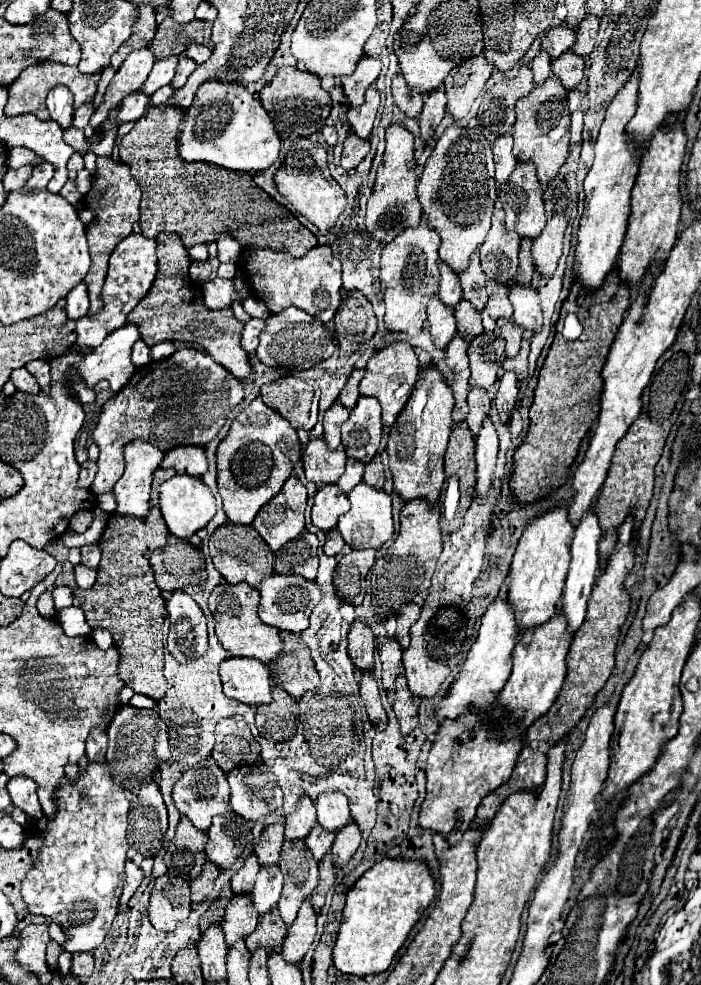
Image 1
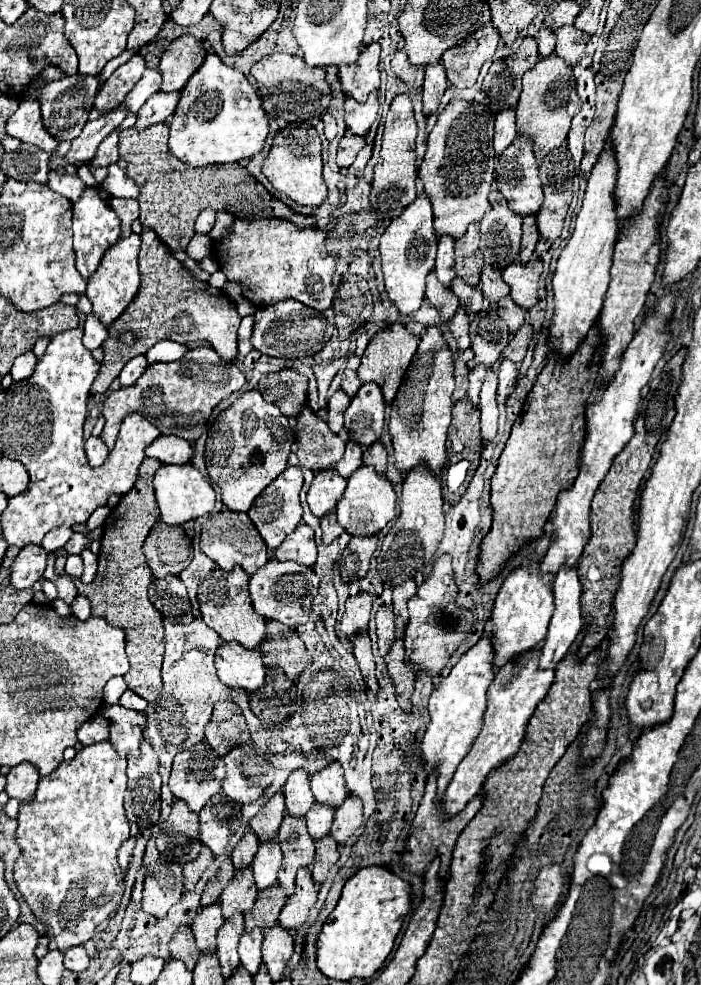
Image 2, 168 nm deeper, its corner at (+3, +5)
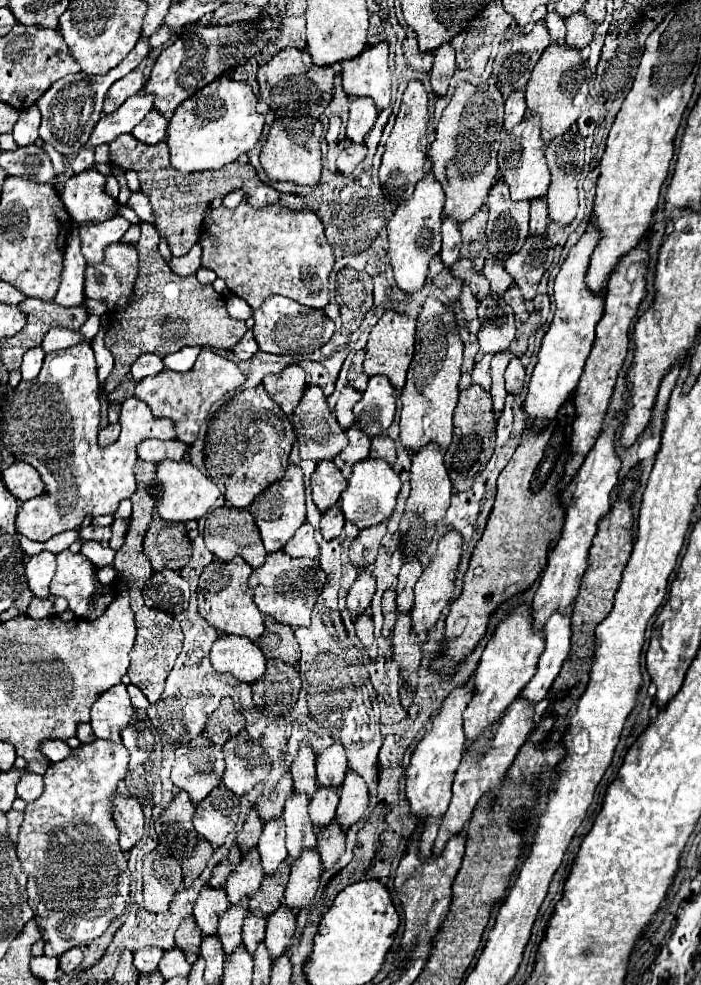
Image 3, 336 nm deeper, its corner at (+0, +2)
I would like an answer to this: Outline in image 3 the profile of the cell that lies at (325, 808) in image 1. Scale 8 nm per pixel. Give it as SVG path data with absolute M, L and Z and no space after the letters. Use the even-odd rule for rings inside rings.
M333 743L321 757L317 757L317 781L321 787L341 789L347 773L347 757L341 743Z

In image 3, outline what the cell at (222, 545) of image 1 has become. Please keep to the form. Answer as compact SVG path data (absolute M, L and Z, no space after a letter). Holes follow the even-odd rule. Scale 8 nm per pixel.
M219 507L219 509L213 509L211 513L207 513L205 517L205 531L203 531L203 537L205 537L205 547L219 559L219 561L231 561L233 557L243 557L253 569L261 567L267 559L267 551L263 547L263 541L261 541L261 535L259 535L259 529L253 521L253 515L249 513L249 509L235 509L235 507Z

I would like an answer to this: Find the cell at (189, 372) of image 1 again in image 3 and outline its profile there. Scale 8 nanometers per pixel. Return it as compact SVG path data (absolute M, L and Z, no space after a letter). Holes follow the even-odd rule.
M201 349L193 369L189 369L185 373L175 373L171 369L163 369L161 373L157 373L153 377L145 377L143 381L137 383L135 397L149 405L149 409L153 411L155 417L171 419L175 423L177 439L191 445L191 443L195 443L195 439L199 435L199 427L207 419L211 405L215 401L219 401L221 397L225 397L227 393L241 387L243 383L245 383L245 375L233 361L213 353L211 349Z

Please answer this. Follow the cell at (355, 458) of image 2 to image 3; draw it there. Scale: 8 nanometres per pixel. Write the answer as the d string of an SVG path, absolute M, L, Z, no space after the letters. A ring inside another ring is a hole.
M349 427L347 429L347 439L349 439L349 445L345 447L345 451L341 451L341 459L349 465L355 465L359 461L365 461L369 457L369 445L371 445L371 439L357 427Z

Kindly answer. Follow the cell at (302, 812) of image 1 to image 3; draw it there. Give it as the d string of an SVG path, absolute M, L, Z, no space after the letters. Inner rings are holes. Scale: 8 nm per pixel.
M303 745L299 749L299 755L291 765L291 775L295 791L313 797L313 791L317 791L317 777L315 777L315 755L309 745Z

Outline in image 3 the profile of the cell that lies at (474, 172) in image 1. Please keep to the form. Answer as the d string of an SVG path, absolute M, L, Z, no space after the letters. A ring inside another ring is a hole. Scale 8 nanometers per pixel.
M459 83L449 105L445 107L437 131L435 131L435 141L429 147L429 159L433 163L433 175L441 183L445 191L445 207L443 215L449 219L455 219L457 223L463 223L471 219L483 205L489 195L489 189L493 187L495 175L497 175L497 151L499 151L499 141L501 141L501 129L503 129L503 95L497 91L495 83L481 83L481 85L471 85L471 83Z

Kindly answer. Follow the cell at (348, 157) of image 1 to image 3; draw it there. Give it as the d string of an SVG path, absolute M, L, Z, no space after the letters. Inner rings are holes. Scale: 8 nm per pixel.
M351 143L349 147L345 147L341 151L341 155L337 157L337 169L343 173L343 175L351 175L351 171L365 159L367 155L367 147L361 143L361 145L355 145Z

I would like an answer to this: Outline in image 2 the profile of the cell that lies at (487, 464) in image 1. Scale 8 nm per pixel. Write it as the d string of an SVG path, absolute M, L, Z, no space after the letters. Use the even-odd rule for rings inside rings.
M488 368L486 380L480 392L480 410L482 410L482 438L488 444L498 430L498 404L496 404L496 388L498 376L492 368Z

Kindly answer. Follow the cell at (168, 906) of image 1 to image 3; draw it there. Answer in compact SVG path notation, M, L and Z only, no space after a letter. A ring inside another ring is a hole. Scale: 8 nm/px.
M151 851L143 859L143 897L149 913L167 913L173 895L181 889L181 861L161 851Z

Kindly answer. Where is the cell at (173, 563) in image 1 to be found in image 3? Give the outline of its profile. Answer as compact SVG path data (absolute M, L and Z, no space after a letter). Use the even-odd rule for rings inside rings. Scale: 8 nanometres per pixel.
M155 513L145 533L143 553L149 557L155 571L183 569L191 559L191 541L185 523L169 523Z

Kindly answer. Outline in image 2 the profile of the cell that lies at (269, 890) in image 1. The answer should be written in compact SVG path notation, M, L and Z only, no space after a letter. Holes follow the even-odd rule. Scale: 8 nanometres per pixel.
M262 840L258 846L258 852L254 856L254 878L258 890L266 890L270 884L276 882L278 870L282 862L282 850L278 840Z

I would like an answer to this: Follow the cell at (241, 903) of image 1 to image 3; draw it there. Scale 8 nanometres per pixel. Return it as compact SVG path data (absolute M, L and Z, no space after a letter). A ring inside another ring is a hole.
M253 849L247 855L243 855L241 863L237 865L237 869L229 875L229 879L225 883L229 903L237 905L243 897L255 895L261 887L261 881L263 881L261 861L257 855L257 849Z

